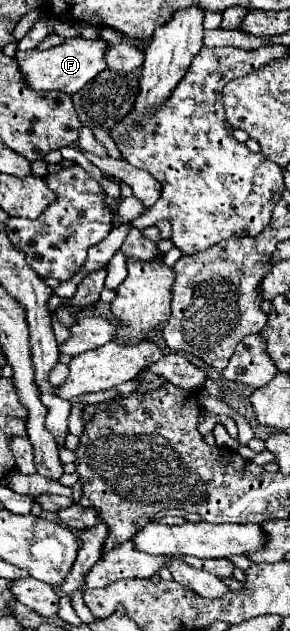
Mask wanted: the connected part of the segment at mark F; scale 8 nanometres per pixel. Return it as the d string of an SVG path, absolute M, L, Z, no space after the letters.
M68 38L64 44L54 46L50 50L26 50L16 52L18 70L22 80L32 90L58 90L64 94L76 94L86 82L90 82L98 72L106 68L102 62L102 54L106 50L104 40L82 40L82 38Z

